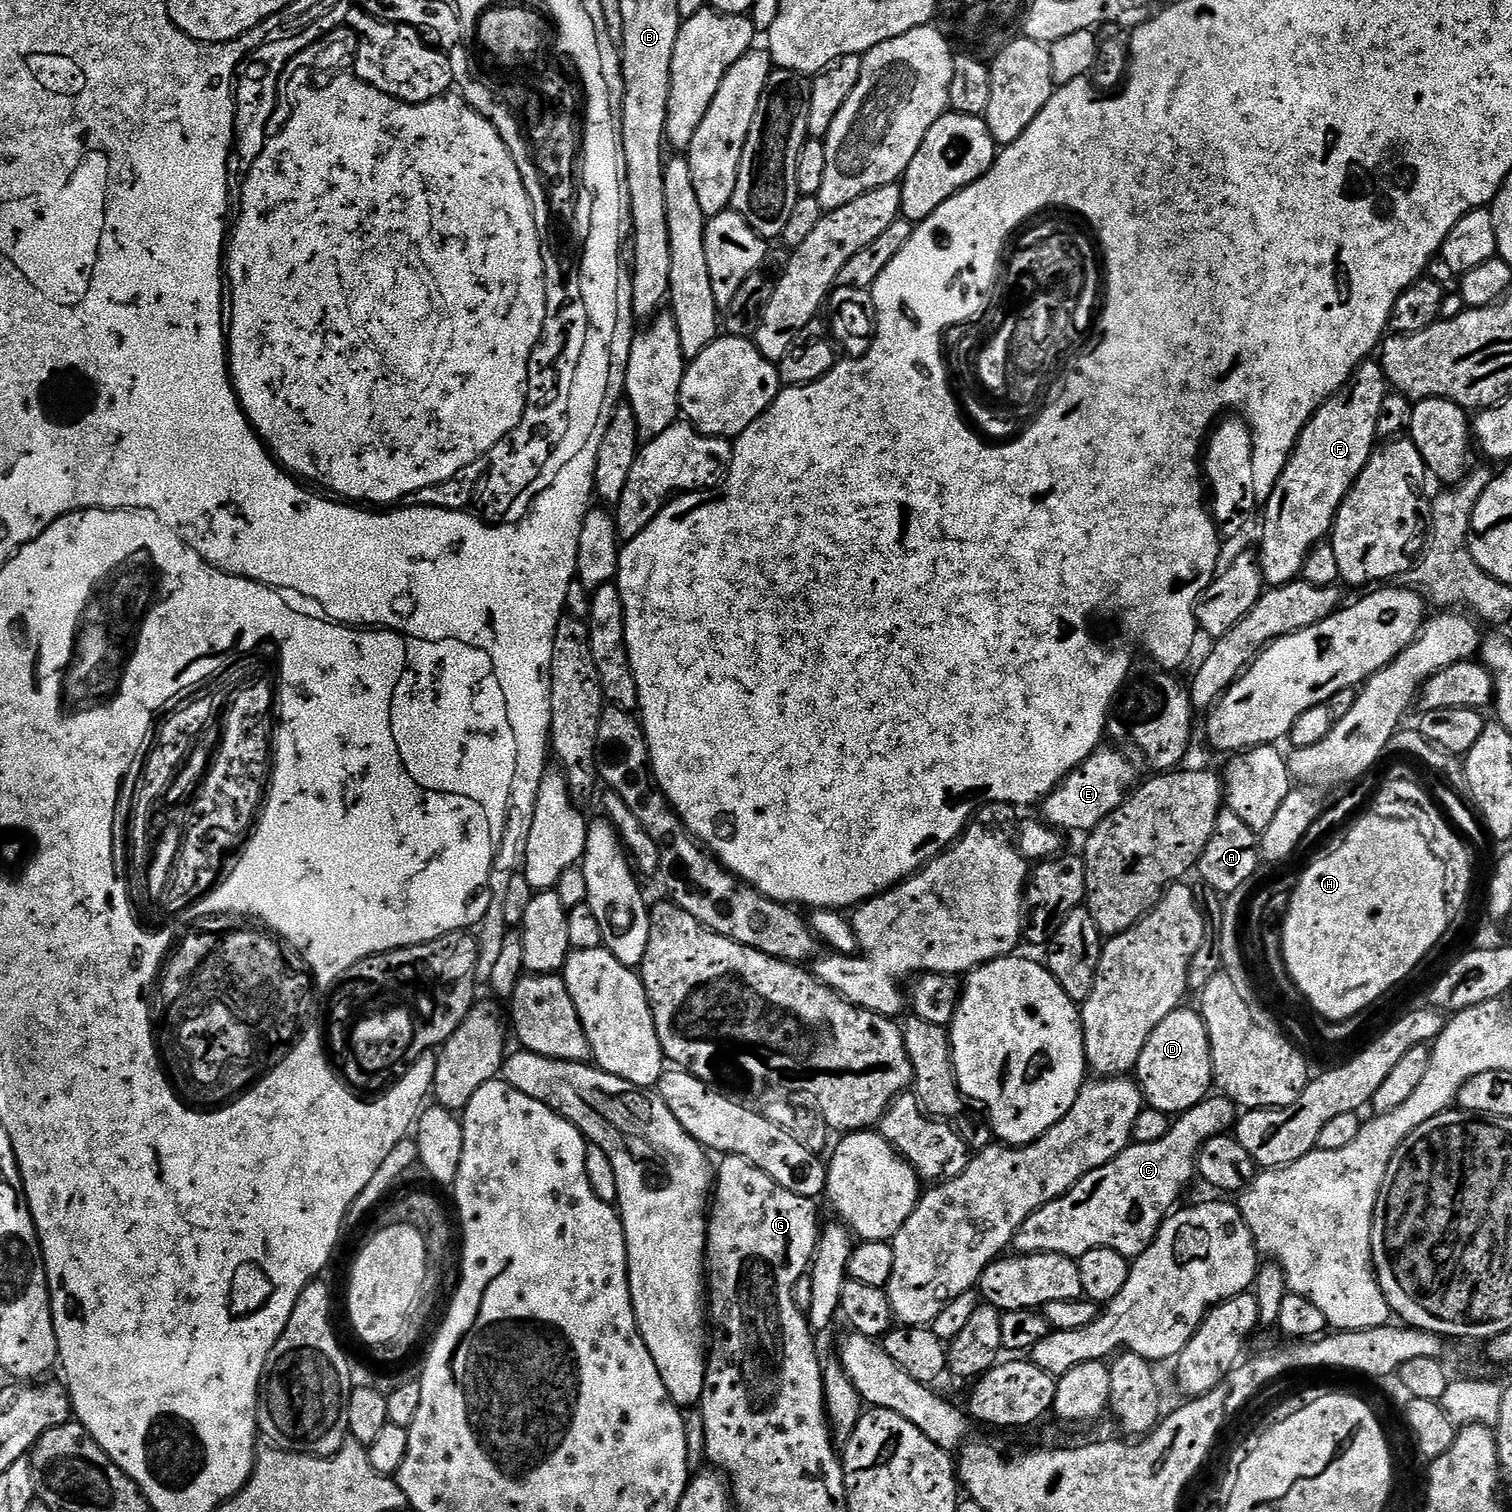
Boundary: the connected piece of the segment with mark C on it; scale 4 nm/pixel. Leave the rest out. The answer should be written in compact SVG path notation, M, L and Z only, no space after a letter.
M1209 1095L1207 1100L1198 1102L1198 1106L1179 1113L1173 1119L1172 1128L1166 1138L1158 1138L1158 1142L1129 1144L1126 1150L1122 1150L1122 1154L1118 1154L1118 1158L1086 1174L1086 1178L1079 1180L1065 1196L1059 1196L1045 1208L1039 1208L1034 1214L1030 1214L1016 1231L1011 1247L1026 1256L1032 1256L1035 1252L1053 1252L1059 1256L1079 1258L1095 1248L1118 1250L1118 1254L1129 1258L1141 1256L1151 1246L1152 1239L1156 1237L1173 1209L1181 1203L1180 1195L1187 1190L1192 1176L1194 1180L1197 1175L1196 1155L1200 1153L1200 1147L1210 1138L1225 1135L1233 1127L1237 1116L1237 1105L1227 1096Z

